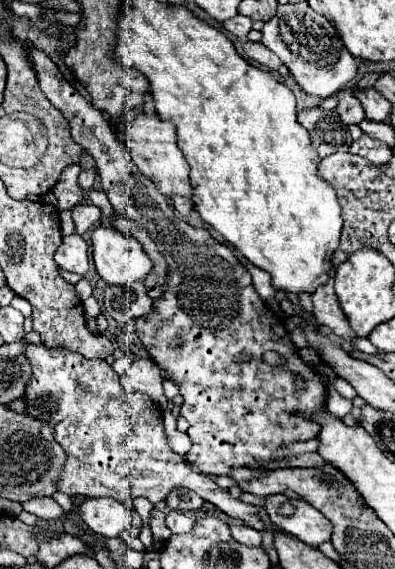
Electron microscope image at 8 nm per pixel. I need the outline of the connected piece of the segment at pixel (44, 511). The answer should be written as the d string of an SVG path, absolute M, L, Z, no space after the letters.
M33 498L23 502L23 510L43 518L43 520L63 520L67 516L67 512L53 500L53 498Z

